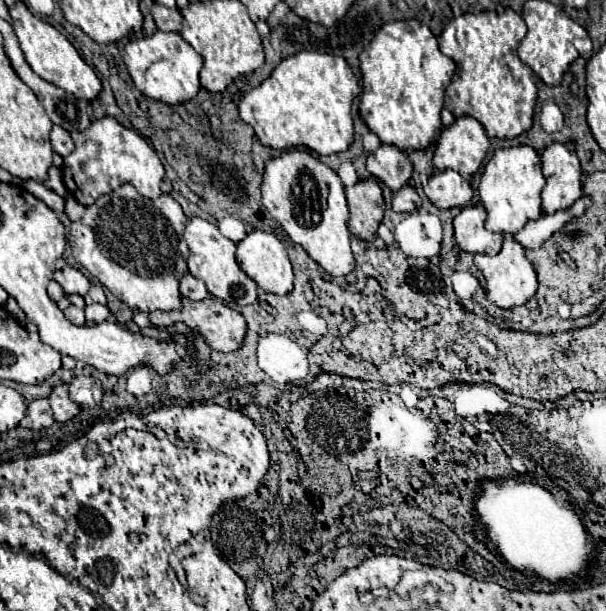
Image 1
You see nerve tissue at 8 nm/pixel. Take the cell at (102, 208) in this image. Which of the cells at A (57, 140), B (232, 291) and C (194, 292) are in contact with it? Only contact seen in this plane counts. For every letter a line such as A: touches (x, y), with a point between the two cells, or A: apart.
A: apart
B: touches (186, 245)
C: touches (178, 284)

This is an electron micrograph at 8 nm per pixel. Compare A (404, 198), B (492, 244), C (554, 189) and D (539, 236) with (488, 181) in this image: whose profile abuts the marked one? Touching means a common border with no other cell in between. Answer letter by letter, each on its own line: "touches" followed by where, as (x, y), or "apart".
A: apart
B: touches (486, 219)
C: touches (545, 183)
D: touches (528, 222)

